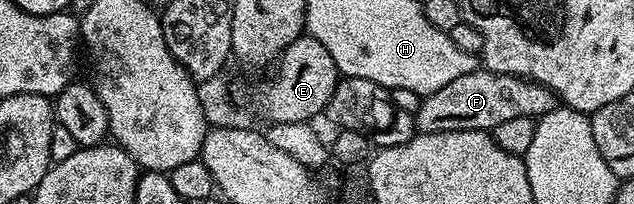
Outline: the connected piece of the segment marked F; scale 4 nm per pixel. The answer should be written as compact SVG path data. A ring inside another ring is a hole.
M479 66L474 72L460 74L448 86L440 86L432 94L422 97L418 111L414 113L414 121L418 124L419 133L438 131L482 131L492 130L500 126L500 122L509 122L511 118L524 118L532 116L541 118L556 107L556 97L549 92L542 84L535 80L526 80L522 76L509 76L508 74L496 74L487 72L485 67Z

